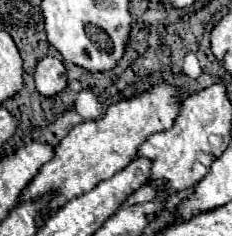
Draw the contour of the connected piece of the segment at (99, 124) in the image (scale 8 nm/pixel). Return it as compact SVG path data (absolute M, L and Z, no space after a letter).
M160 80L158 84L132 98L124 98L108 106L104 118L88 120L74 126L68 136L62 138L62 142L56 146L54 158L40 168L40 174L22 192L22 200L32 200L46 192L56 192L50 202L50 210L56 210L68 200L92 190L102 180L126 168L126 164L130 164L130 160L136 156L138 148L146 142L148 136L172 128L174 120L178 118L180 106L180 88L172 86L166 80Z

